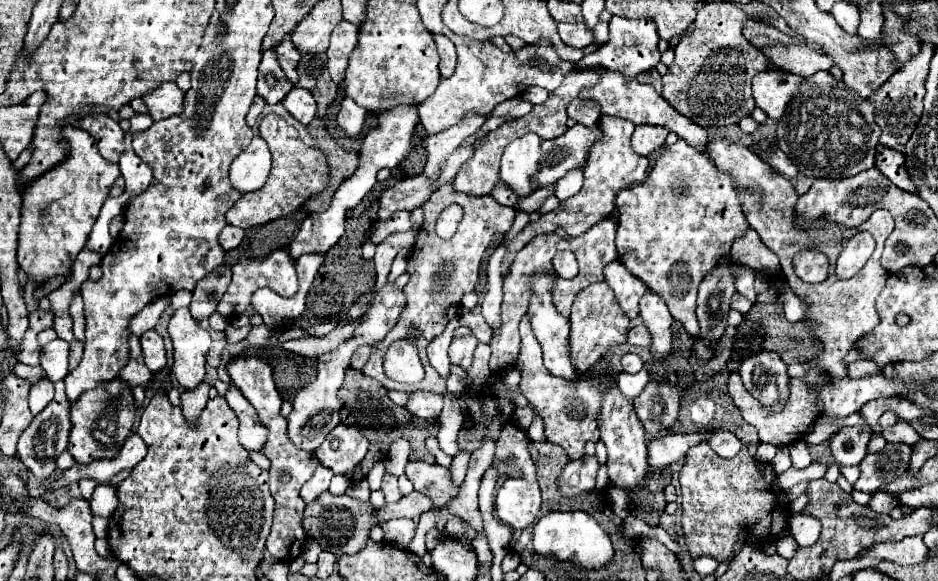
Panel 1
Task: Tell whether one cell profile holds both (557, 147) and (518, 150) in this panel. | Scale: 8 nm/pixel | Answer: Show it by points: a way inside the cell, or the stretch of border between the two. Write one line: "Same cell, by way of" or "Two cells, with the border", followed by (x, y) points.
Two cells, with the border (538, 187), (538, 184), (534, 182), (534, 179), (539, 175), (541, 159), (543, 158), (543, 150), (541, 149), (541, 143), (543, 139)

